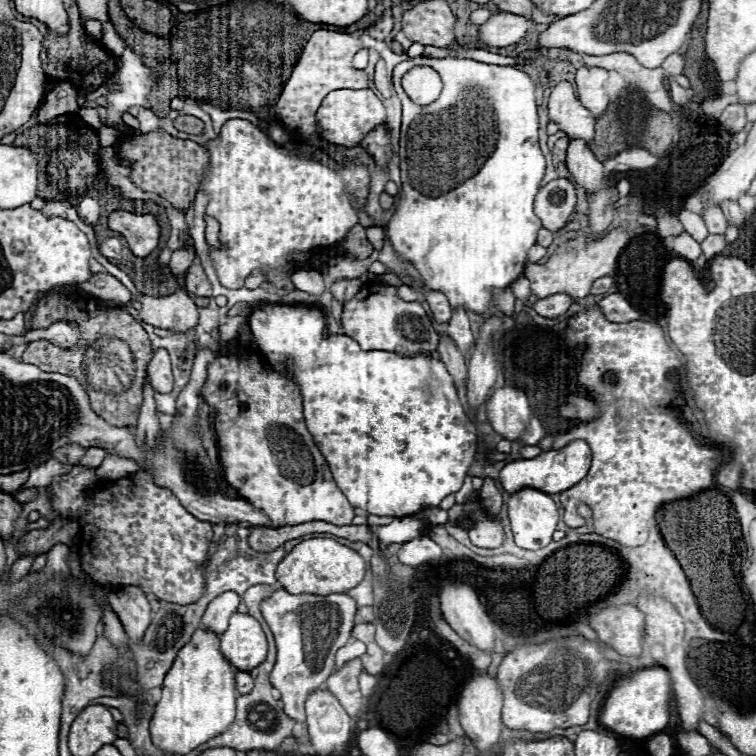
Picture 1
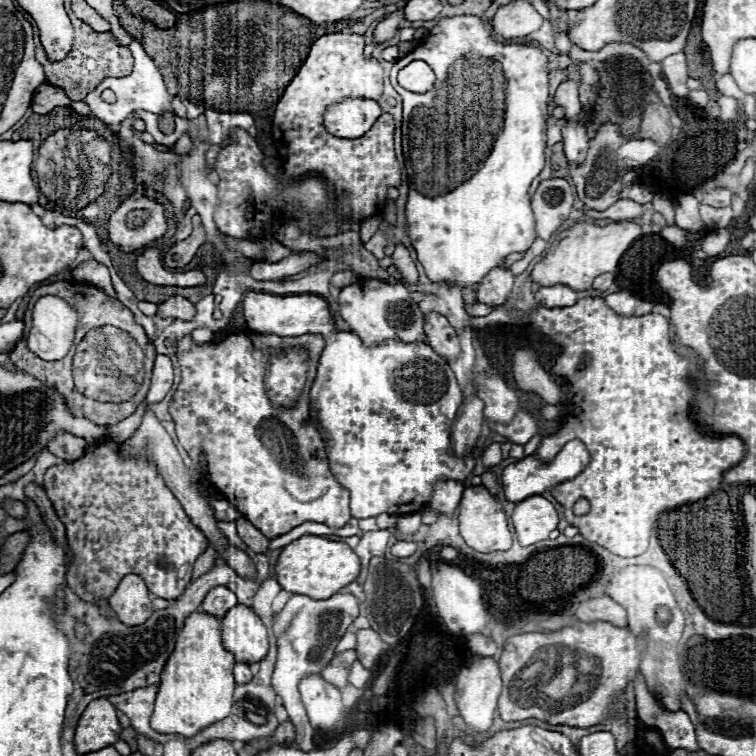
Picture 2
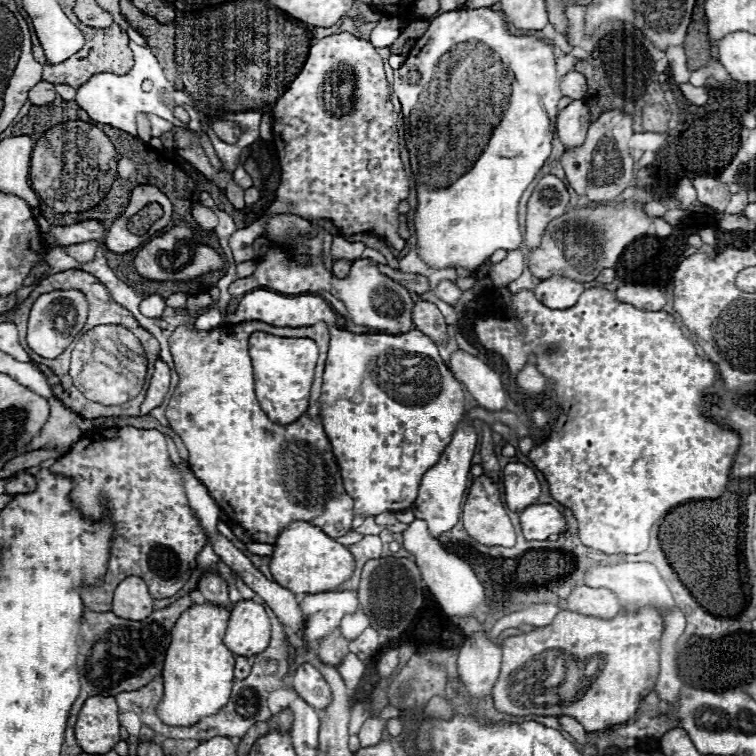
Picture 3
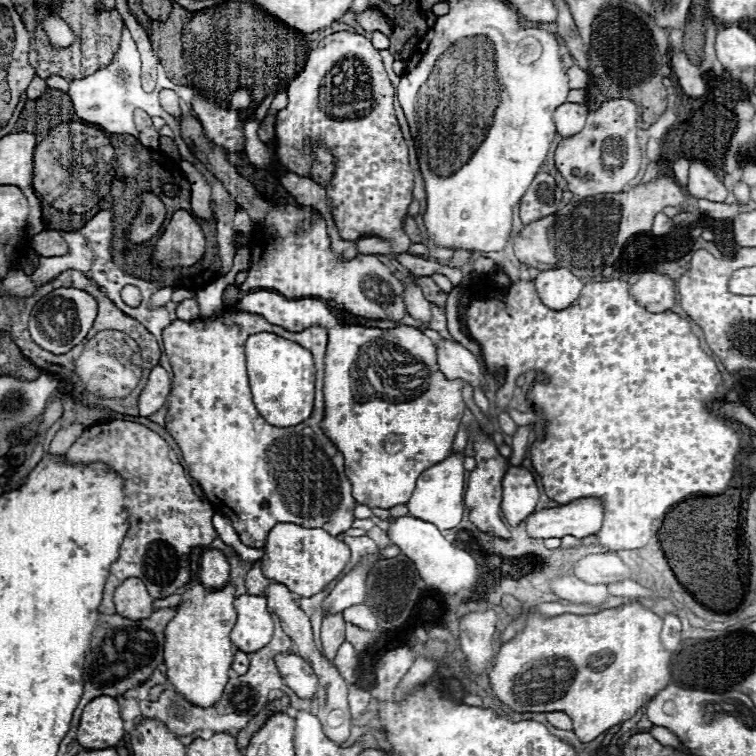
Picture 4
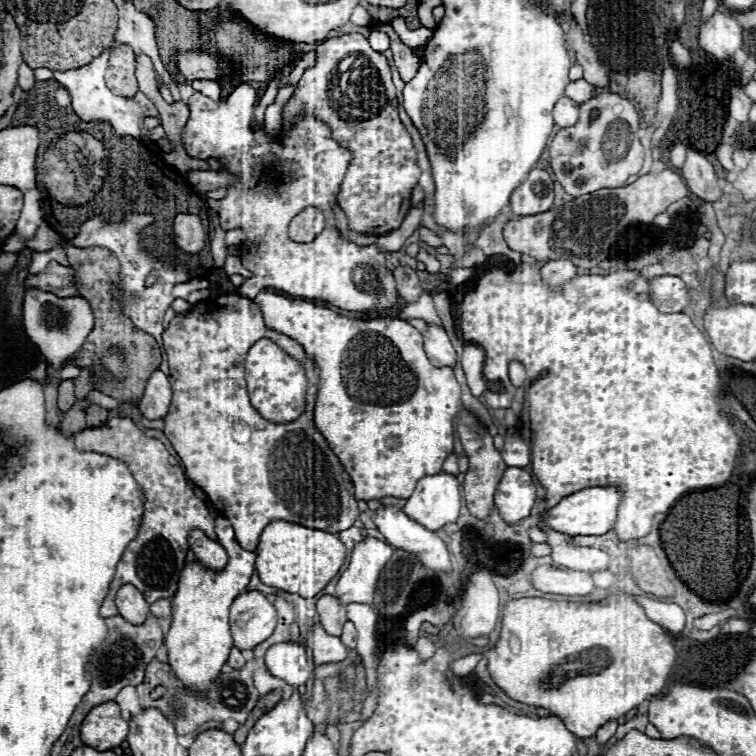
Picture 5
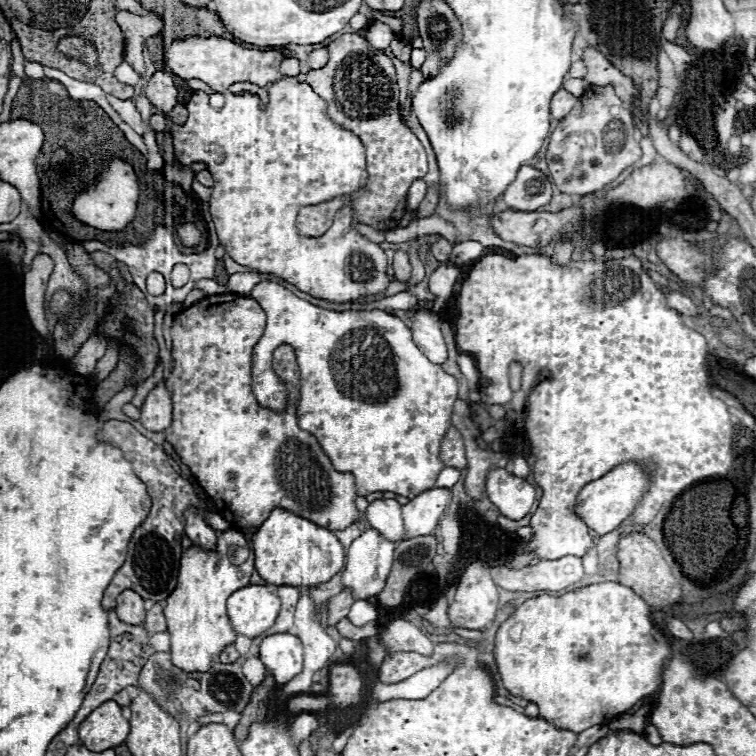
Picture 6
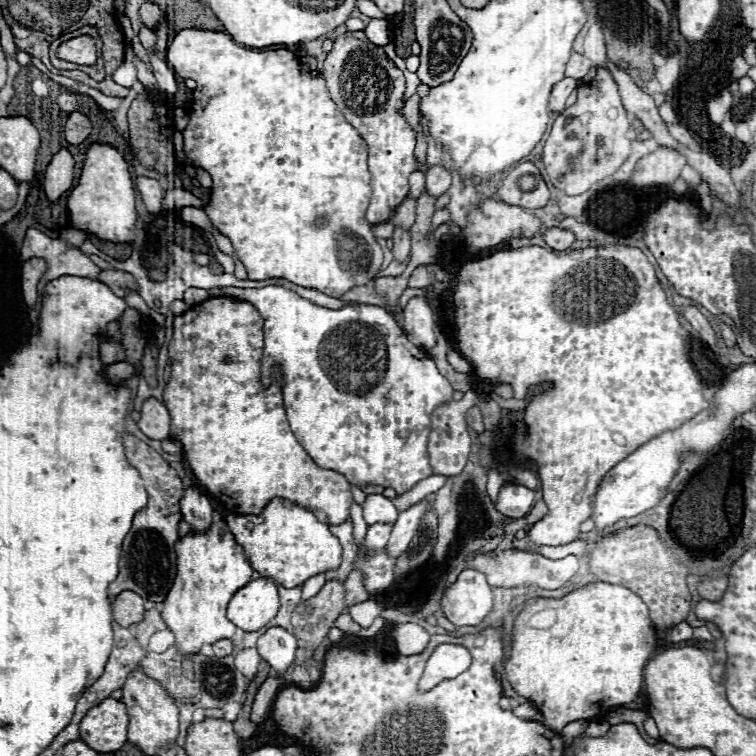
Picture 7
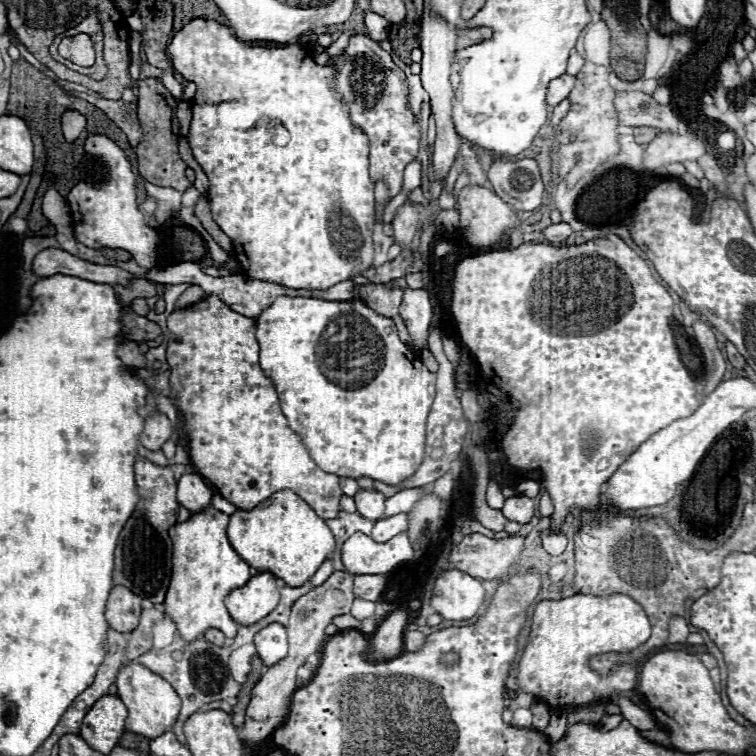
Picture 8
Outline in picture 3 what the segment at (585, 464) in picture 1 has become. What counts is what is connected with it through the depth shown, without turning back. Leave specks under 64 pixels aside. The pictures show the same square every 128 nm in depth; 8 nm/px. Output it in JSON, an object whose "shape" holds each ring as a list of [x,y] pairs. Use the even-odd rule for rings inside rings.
{"shape":[[[510,462],[502,472],[506,488],[506,506],[512,512],[520,512],[538,500],[540,482],[532,468],[520,462]]]}

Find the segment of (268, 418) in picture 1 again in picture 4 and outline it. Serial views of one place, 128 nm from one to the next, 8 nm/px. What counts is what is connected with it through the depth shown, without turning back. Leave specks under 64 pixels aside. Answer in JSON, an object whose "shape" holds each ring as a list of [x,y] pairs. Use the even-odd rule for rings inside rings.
{"shape":[[[222,312],[214,320],[174,320],[164,330],[164,348],[170,358],[174,370],[174,392],[168,396],[168,414],[166,414],[166,430],[178,442],[184,460],[188,464],[190,476],[204,490],[206,500],[212,504],[214,512],[232,520],[234,530],[246,546],[262,548],[266,544],[268,532],[280,522],[292,522],[308,528],[324,528],[332,536],[338,536],[352,528],[356,500],[352,498],[352,484],[344,474],[344,458],[338,456],[338,450],[328,440],[328,436],[320,428],[320,420],[324,416],[324,400],[322,400],[322,376],[324,376],[324,352],[328,334],[322,326],[310,326],[302,332],[288,332],[280,326],[266,322],[258,314],[248,312]],[[258,332],[274,332],[282,338],[302,344],[308,348],[316,360],[316,400],[314,410],[308,420],[290,428],[274,428],[264,422],[264,418],[256,412],[252,402],[250,386],[246,380],[246,356],[244,342],[246,336]]]}

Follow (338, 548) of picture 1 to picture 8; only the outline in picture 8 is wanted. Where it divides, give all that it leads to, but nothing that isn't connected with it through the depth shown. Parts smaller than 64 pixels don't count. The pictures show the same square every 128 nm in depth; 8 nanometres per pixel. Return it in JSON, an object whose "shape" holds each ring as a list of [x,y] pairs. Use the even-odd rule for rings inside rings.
{"shape":[[[292,490],[272,494],[252,510],[236,510],[230,514],[228,538],[234,550],[256,570],[270,572],[292,588],[302,586],[314,576],[322,562],[326,562],[336,548],[336,540],[326,522],[298,498]]]}

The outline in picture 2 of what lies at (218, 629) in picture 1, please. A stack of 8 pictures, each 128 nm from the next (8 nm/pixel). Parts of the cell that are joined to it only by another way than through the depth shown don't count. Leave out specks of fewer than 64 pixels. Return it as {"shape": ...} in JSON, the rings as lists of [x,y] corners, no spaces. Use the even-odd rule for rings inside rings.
{"shape":[[[216,586],[214,590],[208,592],[208,596],[204,598],[202,602],[202,612],[210,614],[210,616],[216,616],[216,618],[224,618],[226,612],[230,608],[234,608],[238,602],[236,602],[236,594],[230,592],[228,588],[224,586]]]}

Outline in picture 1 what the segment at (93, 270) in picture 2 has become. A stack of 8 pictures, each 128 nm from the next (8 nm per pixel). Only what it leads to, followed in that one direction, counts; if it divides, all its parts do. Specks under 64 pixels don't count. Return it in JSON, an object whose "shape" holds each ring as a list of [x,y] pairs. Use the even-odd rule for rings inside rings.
{"shape":[[[92,274],[92,280],[82,284],[80,288],[82,292],[100,300],[118,300],[118,302],[132,300],[132,294],[128,292],[128,288],[110,274]]]}

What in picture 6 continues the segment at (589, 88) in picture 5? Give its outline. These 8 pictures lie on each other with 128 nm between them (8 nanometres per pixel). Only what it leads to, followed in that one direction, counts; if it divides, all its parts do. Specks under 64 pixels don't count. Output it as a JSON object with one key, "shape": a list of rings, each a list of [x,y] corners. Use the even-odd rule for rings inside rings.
{"shape":[[[568,78],[568,80],[564,82],[564,88],[566,88],[572,96],[580,98],[580,96],[582,96],[582,92],[588,88],[588,82],[586,82],[586,80],[582,80],[582,78]]]}

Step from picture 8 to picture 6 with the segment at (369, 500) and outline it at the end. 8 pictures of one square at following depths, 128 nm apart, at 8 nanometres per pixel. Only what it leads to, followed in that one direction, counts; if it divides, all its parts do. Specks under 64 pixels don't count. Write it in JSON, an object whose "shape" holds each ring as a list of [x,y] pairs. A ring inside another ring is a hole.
{"shape":[[[376,500],[368,506],[366,518],[374,530],[386,536],[386,540],[400,542],[406,536],[400,508],[402,506],[396,500]]]}

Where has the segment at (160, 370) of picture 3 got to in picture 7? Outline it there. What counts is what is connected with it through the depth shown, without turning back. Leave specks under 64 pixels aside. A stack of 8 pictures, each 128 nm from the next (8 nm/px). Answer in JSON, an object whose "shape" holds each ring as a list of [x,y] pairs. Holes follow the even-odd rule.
{"shape":[[[148,398],[142,404],[140,416],[142,418],[138,420],[138,426],[148,438],[154,438],[154,440],[166,440],[168,438],[170,414],[168,414],[168,408],[164,402],[160,402],[156,398]]]}

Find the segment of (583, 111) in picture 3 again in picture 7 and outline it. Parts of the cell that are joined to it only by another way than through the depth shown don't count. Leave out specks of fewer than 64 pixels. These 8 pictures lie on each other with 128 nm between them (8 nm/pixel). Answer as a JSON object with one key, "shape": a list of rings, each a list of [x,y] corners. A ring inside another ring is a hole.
{"shape":[[[570,78],[560,80],[560,82],[554,86],[554,90],[552,90],[548,108],[550,108],[552,112],[562,112],[562,110],[566,108],[566,98],[568,98],[568,94],[570,94],[576,86],[578,86],[576,80],[570,80]]]}

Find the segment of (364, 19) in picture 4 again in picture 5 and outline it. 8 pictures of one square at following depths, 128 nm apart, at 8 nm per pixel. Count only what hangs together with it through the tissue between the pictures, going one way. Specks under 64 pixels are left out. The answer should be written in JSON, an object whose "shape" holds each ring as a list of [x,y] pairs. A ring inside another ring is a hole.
{"shape":[[[378,22],[378,24],[370,26],[370,30],[382,30],[382,32],[386,32],[386,34],[390,36],[390,50],[392,50],[392,54],[394,54],[396,68],[398,68],[398,72],[400,72],[400,76],[402,76],[404,82],[412,80],[414,74],[416,74],[418,68],[420,68],[420,58],[412,54],[412,48],[408,48],[406,44],[402,44],[402,40],[398,38],[398,34],[392,30],[390,24]]]}

